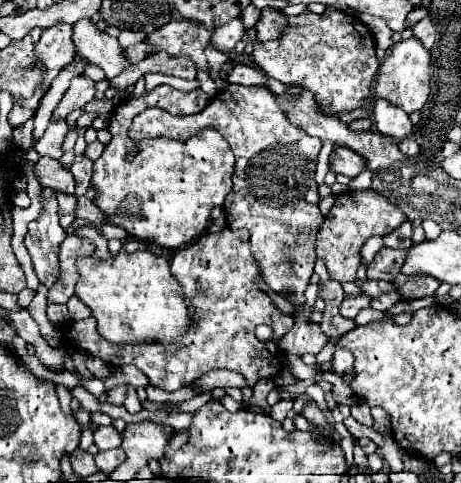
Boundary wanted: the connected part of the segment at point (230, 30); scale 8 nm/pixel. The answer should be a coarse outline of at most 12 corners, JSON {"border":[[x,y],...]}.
{"border":[[241,18],[217,28],[211,46],[231,52],[243,38]]}

